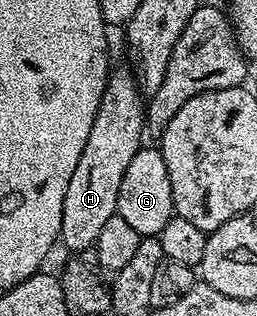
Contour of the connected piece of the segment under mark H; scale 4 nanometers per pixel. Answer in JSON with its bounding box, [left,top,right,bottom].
[59,68,146,254]

